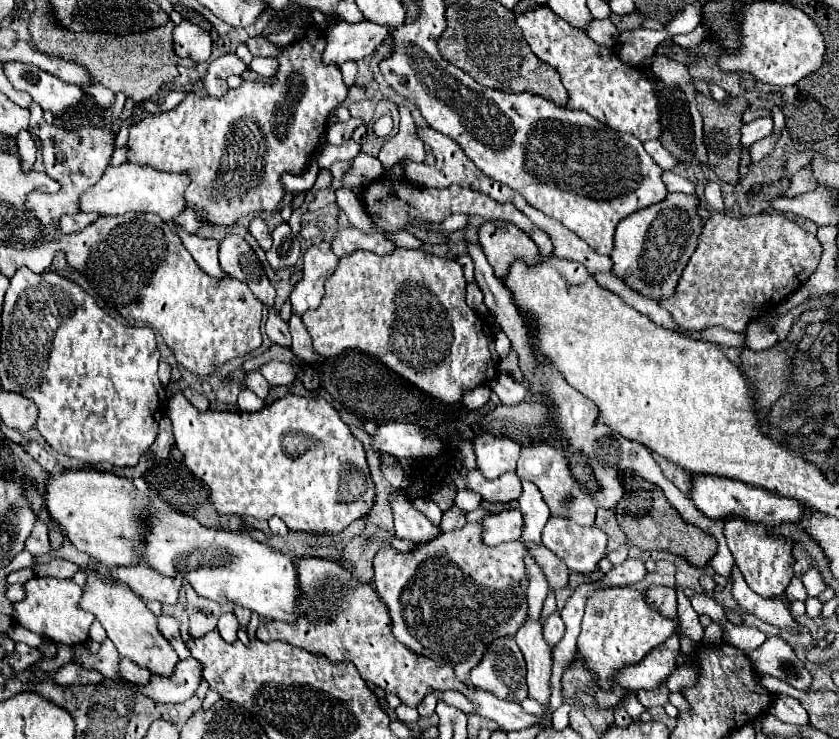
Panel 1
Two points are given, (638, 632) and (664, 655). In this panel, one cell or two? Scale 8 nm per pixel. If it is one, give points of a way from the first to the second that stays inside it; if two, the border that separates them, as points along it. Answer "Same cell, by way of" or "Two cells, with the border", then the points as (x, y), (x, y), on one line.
Two cells, with the border (618, 686), (618, 675), (625, 668), (640, 664), (651, 650), (658, 648), (665, 640), (670, 639), (671, 636), (681, 636)

